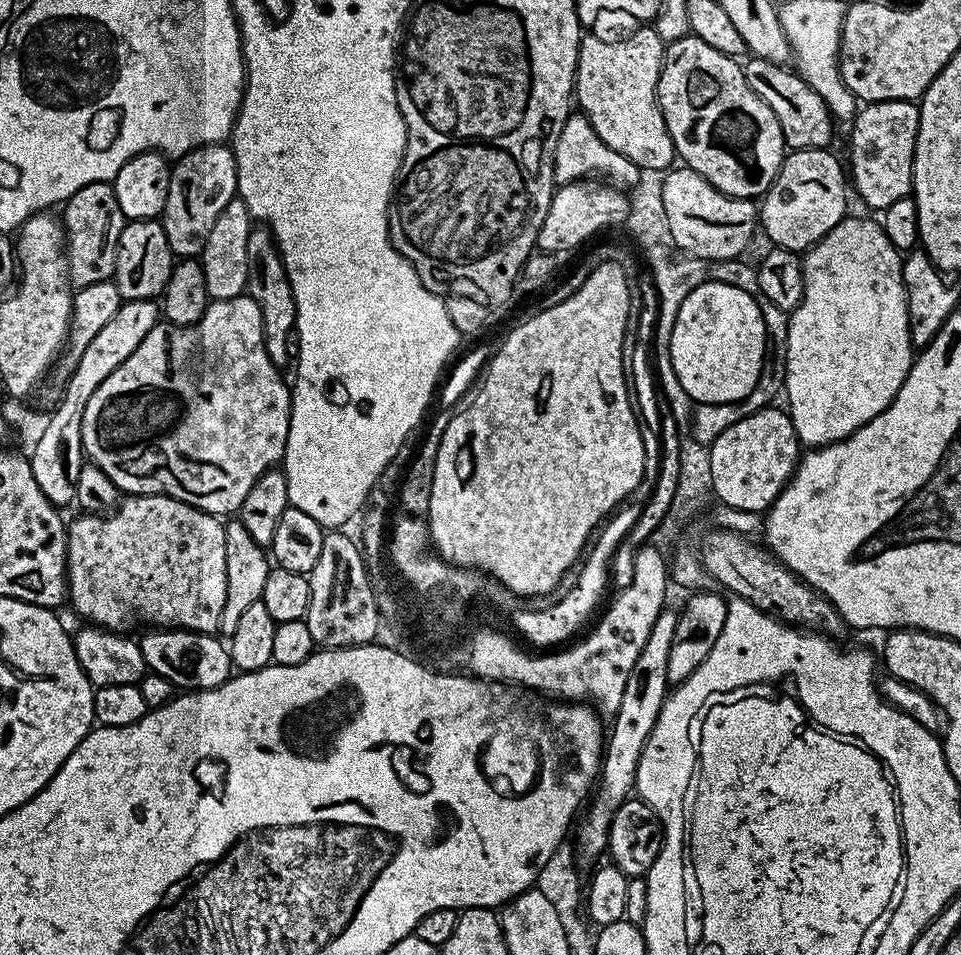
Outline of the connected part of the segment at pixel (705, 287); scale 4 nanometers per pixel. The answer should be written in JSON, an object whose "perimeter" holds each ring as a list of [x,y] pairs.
{"perimeter":[[[708,278],[686,295],[674,320],[673,333],[666,349],[671,360],[671,373],[681,384],[682,393],[692,402],[734,403],[757,391],[759,374],[763,370],[764,342],[764,324],[757,297],[738,286]]]}

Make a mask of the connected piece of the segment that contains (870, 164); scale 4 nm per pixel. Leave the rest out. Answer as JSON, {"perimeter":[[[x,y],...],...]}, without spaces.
{"perimeter":[[[878,100],[868,102],[851,121],[852,141],[848,144],[850,184],[872,208],[883,210],[894,206],[898,198],[912,190],[912,159],[920,125],[919,103],[911,100]]]}

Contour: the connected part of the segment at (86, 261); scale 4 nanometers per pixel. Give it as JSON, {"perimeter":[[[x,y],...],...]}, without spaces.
{"perimeter":[[[94,182],[90,186],[82,186],[82,190],[66,201],[62,211],[68,274],[73,285],[90,286],[90,282],[113,279],[116,275],[118,242],[126,221],[111,183]]]}

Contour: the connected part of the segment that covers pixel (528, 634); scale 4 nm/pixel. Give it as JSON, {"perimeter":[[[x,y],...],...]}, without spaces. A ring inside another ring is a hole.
{"perimeter":[[[627,508],[621,509],[617,515],[618,520],[613,519],[605,523],[597,533],[584,563],[576,584],[556,603],[544,610],[532,610],[520,608],[514,611],[510,618],[520,635],[524,636],[530,643],[536,646],[550,648],[561,645],[573,639],[582,629],[582,624],[587,620],[592,610],[600,600],[600,596],[608,580],[608,560],[616,550],[622,532],[629,530],[636,516]],[[616,520],[616,521],[615,521]],[[580,629],[580,630],[579,630]]]}

